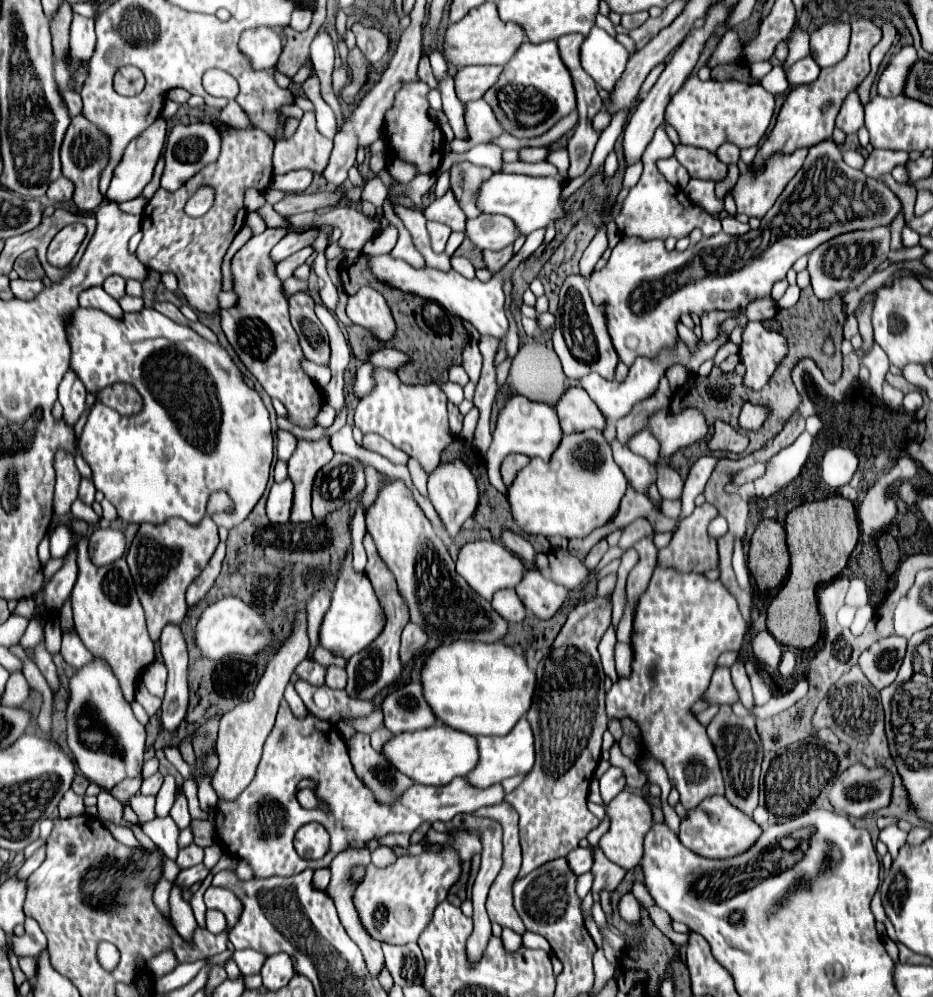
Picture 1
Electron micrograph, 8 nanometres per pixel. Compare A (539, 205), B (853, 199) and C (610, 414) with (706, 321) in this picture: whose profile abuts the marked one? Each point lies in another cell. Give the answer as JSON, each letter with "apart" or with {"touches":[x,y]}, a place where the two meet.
{"A":"apart","B":{"touches":[720,309]},"C":{"touches":[708,342]}}

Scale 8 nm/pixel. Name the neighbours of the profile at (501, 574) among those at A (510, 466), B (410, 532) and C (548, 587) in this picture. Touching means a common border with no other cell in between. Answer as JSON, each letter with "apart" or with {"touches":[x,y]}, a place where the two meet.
{"A":"apart","B":{"touches":[469,584]},"C":{"touches":[520,577]}}

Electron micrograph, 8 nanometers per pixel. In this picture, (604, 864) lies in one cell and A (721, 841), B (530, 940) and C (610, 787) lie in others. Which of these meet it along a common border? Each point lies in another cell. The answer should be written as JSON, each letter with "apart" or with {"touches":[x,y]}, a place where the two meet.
{"A":"apart","B":"apart","C":"apart"}

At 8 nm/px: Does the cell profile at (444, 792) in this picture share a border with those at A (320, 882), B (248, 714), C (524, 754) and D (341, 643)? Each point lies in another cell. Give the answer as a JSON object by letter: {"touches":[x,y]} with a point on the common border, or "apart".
{"A":{"touches":[320,868]},"B":{"touches":[260,757]},"C":{"touches":[479,787]},"D":"apart"}

